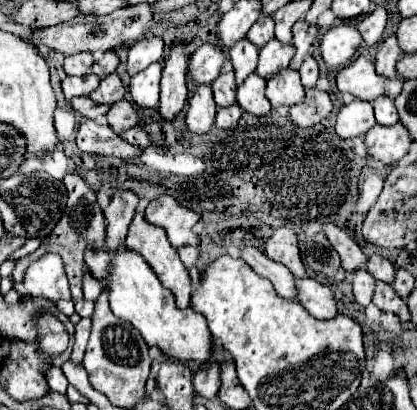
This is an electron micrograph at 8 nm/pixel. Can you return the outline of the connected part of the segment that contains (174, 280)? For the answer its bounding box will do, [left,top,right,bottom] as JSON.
[124,214,192,308]

